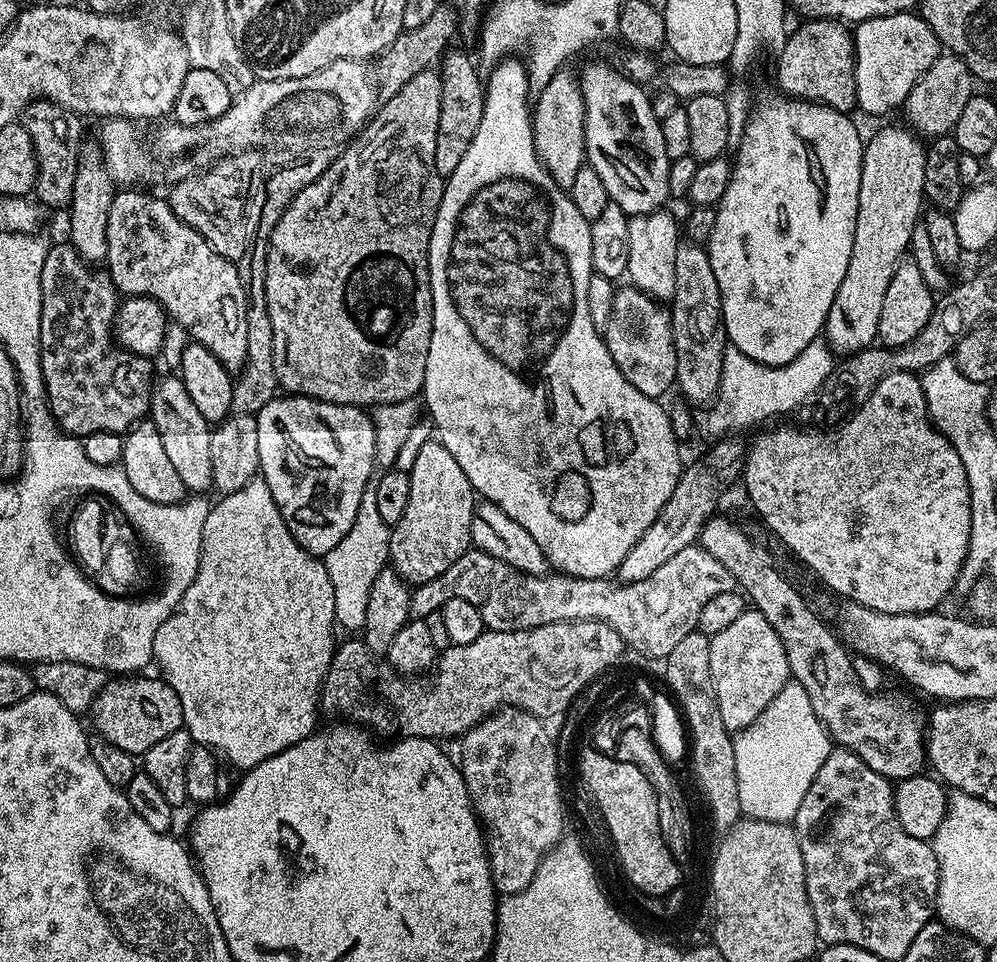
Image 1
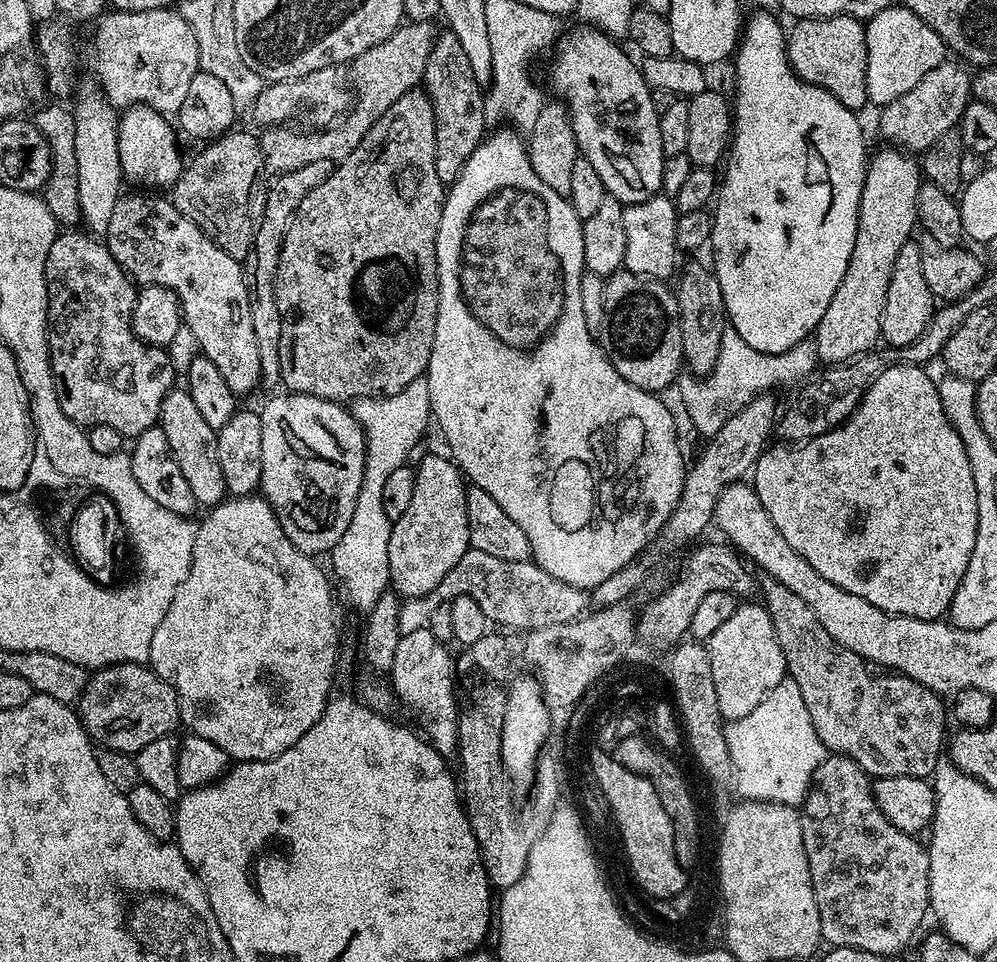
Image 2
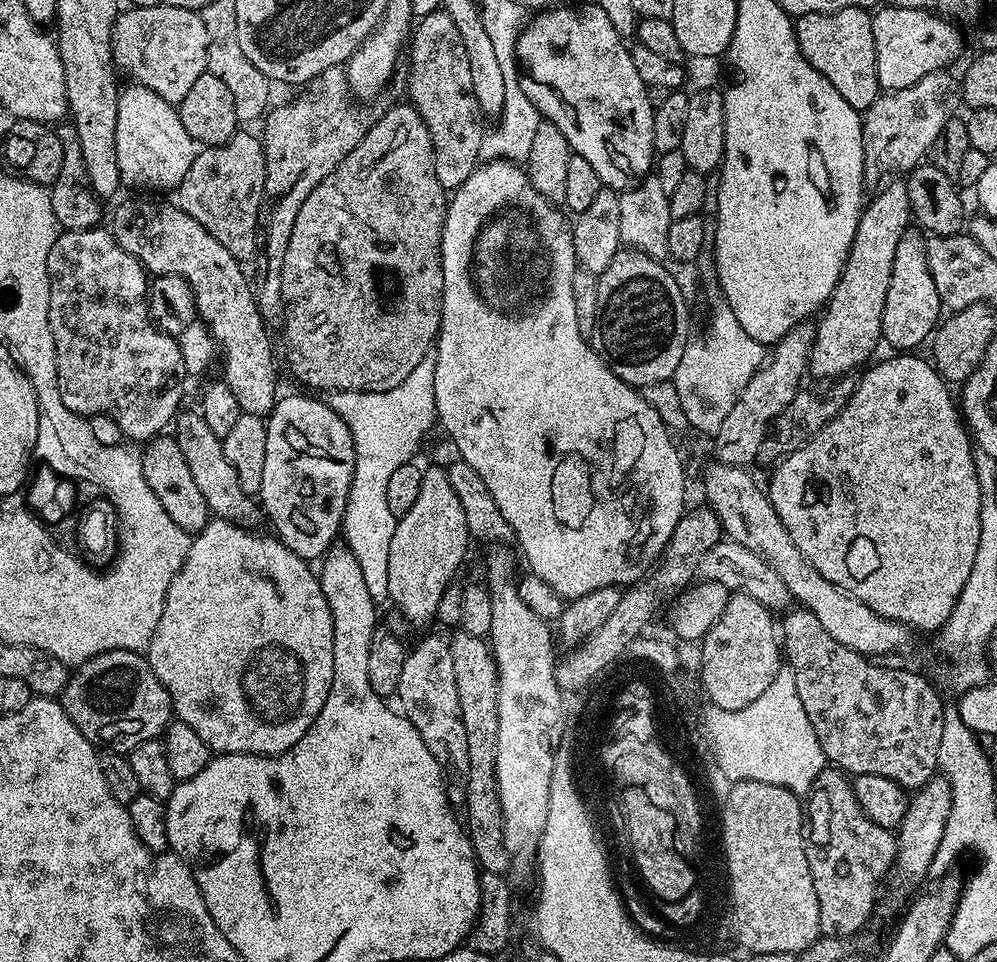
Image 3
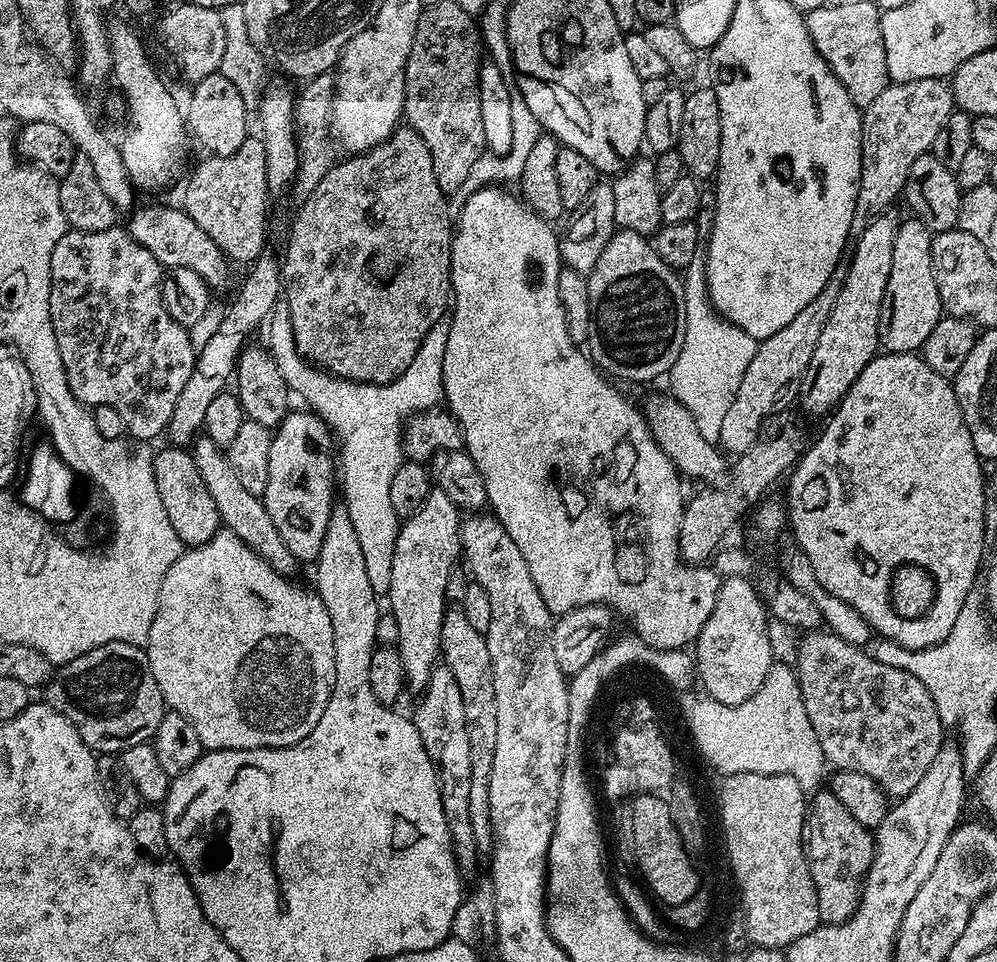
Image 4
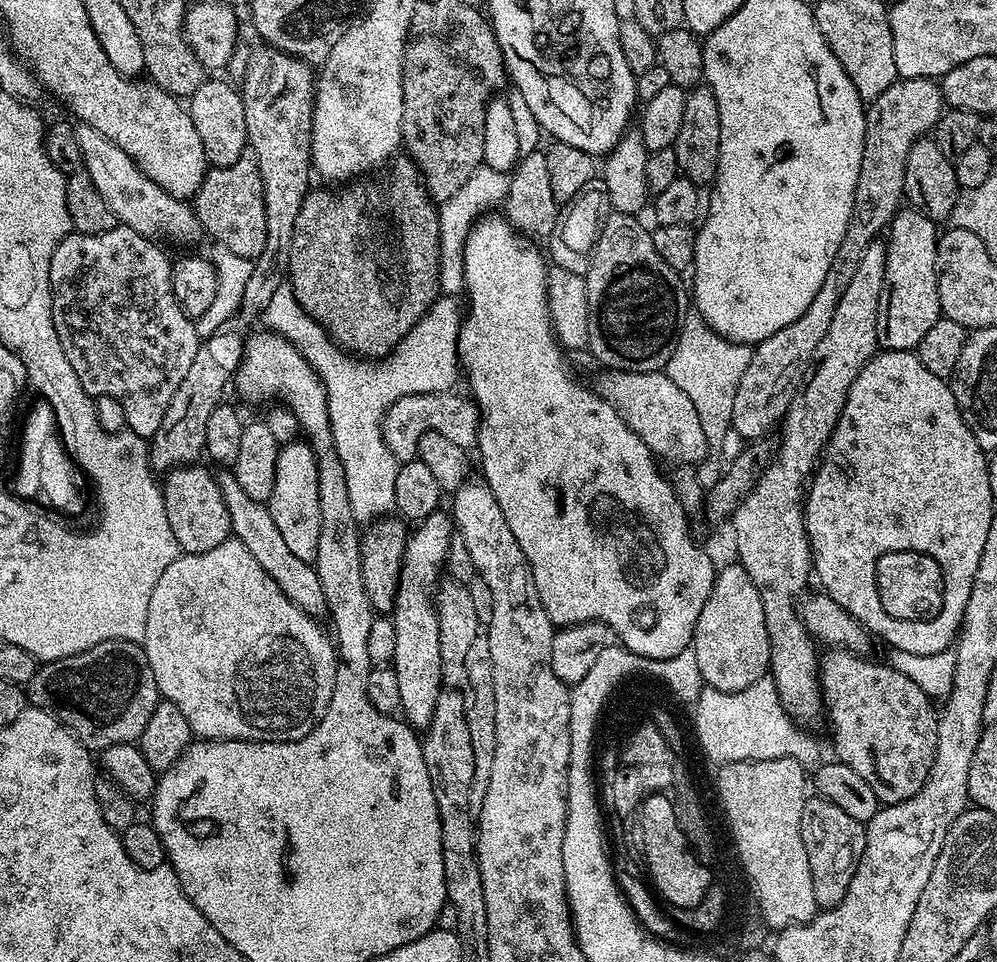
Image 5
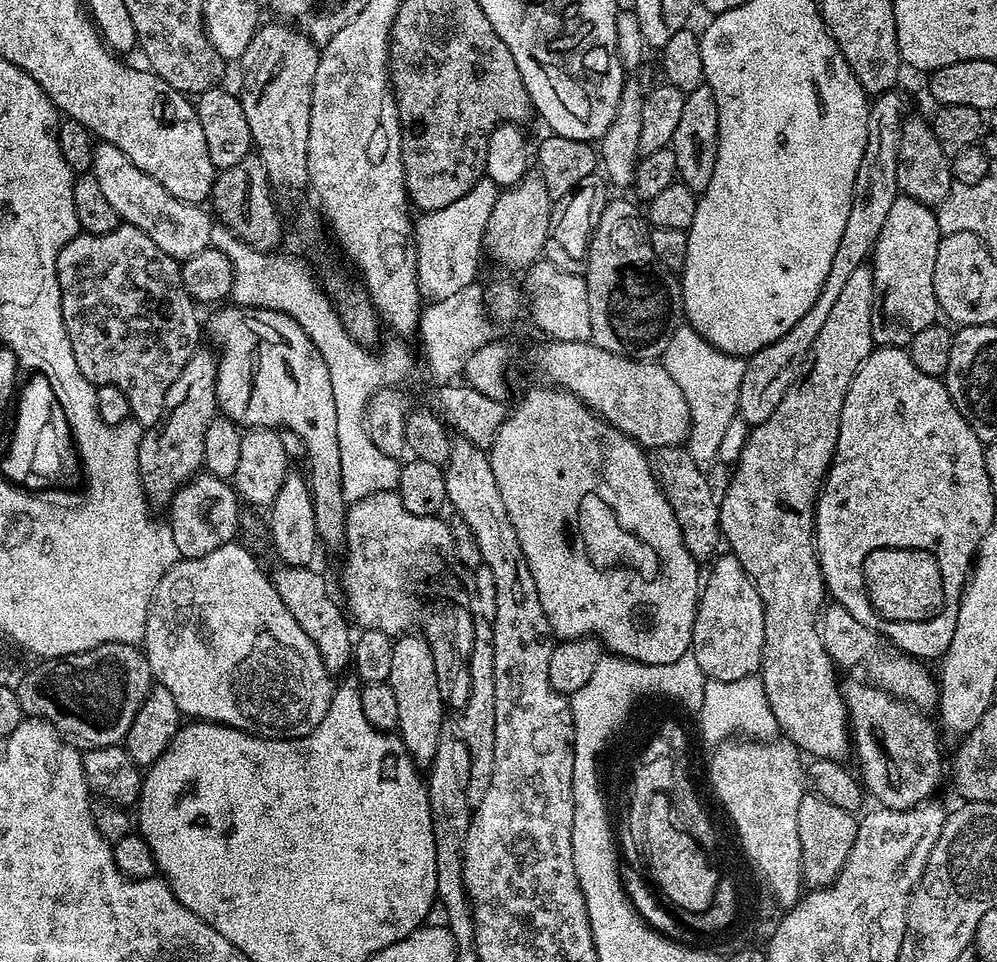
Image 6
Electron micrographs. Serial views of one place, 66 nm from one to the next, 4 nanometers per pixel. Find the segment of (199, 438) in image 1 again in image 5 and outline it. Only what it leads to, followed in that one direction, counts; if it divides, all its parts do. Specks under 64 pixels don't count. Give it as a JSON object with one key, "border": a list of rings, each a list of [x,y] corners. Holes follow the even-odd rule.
{"border":[[[224,470],[221,472],[224,473],[219,473],[216,476],[216,481],[222,490],[226,510],[230,514],[230,526],[234,539],[242,542],[242,546],[246,546],[246,550],[250,550],[250,554],[254,554],[258,566],[262,566],[262,570],[266,570],[266,574],[270,574],[270,578],[274,578],[274,582],[278,582],[278,590],[282,590],[282,594],[286,594],[286,598],[290,598],[290,602],[294,602],[294,606],[301,608],[307,616],[323,617],[327,613],[328,603],[326,594],[322,594],[322,582],[318,582],[315,567],[309,561],[295,556],[286,547],[288,540],[282,538],[282,533],[278,531],[274,518],[270,518],[267,503],[250,498],[250,494],[246,494],[246,490],[242,490],[242,486],[238,486],[235,471]]]}

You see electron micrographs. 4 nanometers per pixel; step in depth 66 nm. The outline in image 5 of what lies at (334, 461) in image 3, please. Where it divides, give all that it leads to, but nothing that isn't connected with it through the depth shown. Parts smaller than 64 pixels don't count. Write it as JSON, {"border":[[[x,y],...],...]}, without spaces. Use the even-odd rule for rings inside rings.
{"border":[[[298,438],[292,444],[285,444],[278,454],[278,466],[274,478],[274,490],[266,502],[270,518],[274,518],[282,538],[286,538],[286,547],[295,556],[315,561],[318,554],[318,530],[322,526],[322,514],[318,512],[318,486],[320,471],[312,445]]]}

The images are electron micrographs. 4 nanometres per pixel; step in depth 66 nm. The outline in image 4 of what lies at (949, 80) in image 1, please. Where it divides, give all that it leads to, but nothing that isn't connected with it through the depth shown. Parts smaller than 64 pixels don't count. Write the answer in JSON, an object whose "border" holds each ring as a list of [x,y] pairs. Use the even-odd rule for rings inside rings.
{"border":[[[918,78],[914,82],[902,82],[901,84],[889,83],[886,90],[882,90],[882,94],[878,94],[878,98],[874,98],[874,102],[870,102],[868,108],[862,112],[862,170],[860,171],[860,181],[858,182],[858,198],[854,206],[854,218],[852,219],[852,236],[857,237],[862,234],[870,222],[874,222],[874,218],[883,216],[885,212],[893,207],[892,203],[897,199],[901,199],[904,187],[906,186],[906,178],[910,174],[910,166],[914,166],[914,162],[923,152],[931,152],[934,138],[938,138],[938,130],[942,130],[942,126],[946,126],[946,118],[950,118],[950,114],[954,111],[954,101],[952,98],[952,86],[947,79],[939,80],[938,78]]]}

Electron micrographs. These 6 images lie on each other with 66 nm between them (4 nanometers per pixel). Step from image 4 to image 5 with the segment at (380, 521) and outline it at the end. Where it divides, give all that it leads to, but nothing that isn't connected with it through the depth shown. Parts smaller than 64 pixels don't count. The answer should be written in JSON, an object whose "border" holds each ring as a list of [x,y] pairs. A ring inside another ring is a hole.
{"border":[[[288,282],[280,284],[278,290],[274,290],[274,298],[270,298],[266,315],[267,327],[279,332],[294,347],[300,349],[312,364],[312,369],[319,374],[320,381],[324,383],[332,423],[332,437],[336,443],[338,458],[342,458],[342,470],[346,470],[346,491],[350,494],[350,507],[354,510],[354,518],[357,522],[365,522],[364,520],[376,522],[387,517],[396,507],[394,478],[398,478],[400,464],[394,458],[394,454],[390,454],[390,446],[386,446],[384,441],[384,411],[394,402],[398,402],[398,398],[413,394],[412,388],[408,388],[408,368],[404,368],[404,348],[399,348],[400,356],[396,355],[396,360],[392,360],[392,364],[386,364],[382,359],[373,362],[368,358],[353,358],[332,339],[328,329],[300,303],[296,291]]]}

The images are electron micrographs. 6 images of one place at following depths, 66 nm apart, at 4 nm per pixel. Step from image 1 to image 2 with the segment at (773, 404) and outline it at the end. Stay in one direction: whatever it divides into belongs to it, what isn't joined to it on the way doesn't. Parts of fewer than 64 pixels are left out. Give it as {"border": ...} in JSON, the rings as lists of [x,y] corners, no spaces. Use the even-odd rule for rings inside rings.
{"border":[[[728,326],[722,334],[721,349],[718,350],[717,362],[713,369],[707,375],[684,374],[679,377],[680,404],[684,407],[689,422],[704,438],[711,438],[722,430],[722,426],[732,415],[738,414],[751,400],[771,393],[776,390],[772,388],[778,387],[779,384],[788,388],[791,384],[799,385],[807,381],[817,371],[816,367],[818,368],[818,361],[815,343],[803,340],[794,345],[790,352],[777,356],[762,354],[762,350],[746,346],[746,342],[742,342],[738,333]]]}

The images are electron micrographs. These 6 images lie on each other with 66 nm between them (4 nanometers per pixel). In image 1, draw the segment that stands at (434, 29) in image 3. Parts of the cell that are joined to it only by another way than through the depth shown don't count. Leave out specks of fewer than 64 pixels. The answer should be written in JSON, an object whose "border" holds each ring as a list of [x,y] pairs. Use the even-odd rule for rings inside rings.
{"border":[[[449,50],[444,53],[438,64],[442,78],[442,110],[438,114],[438,142],[434,146],[434,166],[442,177],[450,177],[458,170],[458,162],[470,150],[470,142],[474,142],[474,134],[478,134],[478,122],[482,122],[484,113],[485,81],[482,72],[464,52]]]}

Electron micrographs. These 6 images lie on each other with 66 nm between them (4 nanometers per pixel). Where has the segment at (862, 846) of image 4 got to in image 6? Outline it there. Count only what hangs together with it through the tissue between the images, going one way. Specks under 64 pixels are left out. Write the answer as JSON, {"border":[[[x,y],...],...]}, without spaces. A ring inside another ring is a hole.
{"border":[[[805,794],[802,802],[798,802],[798,838],[802,842],[802,874],[805,885],[809,889],[830,888],[838,878],[842,866],[848,857],[848,851],[854,846],[857,817],[846,810],[838,810],[838,806],[826,802],[826,798],[815,794]]]}

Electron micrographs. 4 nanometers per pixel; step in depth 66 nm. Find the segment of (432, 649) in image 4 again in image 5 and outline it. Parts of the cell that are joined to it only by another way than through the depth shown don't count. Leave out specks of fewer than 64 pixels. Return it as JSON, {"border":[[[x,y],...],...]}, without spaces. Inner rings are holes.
{"border":[[[438,510],[434,514],[430,514],[426,519],[419,521],[415,525],[415,528],[411,535],[409,535],[405,548],[404,561],[401,564],[400,581],[397,582],[396,601],[390,616],[390,619],[392,619],[392,660],[390,660],[390,667],[394,670],[394,674],[398,674],[398,691],[402,698],[400,706],[403,719],[411,724],[413,728],[424,730],[427,729],[430,718],[434,718],[434,705],[438,702],[438,694],[441,692],[442,685],[445,683],[444,671],[442,670],[442,646],[438,646],[438,614],[436,613],[436,601],[434,597],[442,579],[442,569],[445,567],[448,558],[448,547],[454,538],[454,521],[447,511]]]}

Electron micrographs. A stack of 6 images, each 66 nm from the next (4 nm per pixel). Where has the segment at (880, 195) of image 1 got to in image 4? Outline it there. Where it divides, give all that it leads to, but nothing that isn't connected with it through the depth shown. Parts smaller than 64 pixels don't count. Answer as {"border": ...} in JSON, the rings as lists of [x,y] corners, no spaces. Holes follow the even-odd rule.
{"border":[[[889,210],[883,216],[874,218],[874,222],[870,222],[870,226],[860,236],[855,237],[854,247],[851,249],[851,252],[853,251],[852,260],[849,259],[847,261],[848,273],[846,274],[846,282],[842,282],[842,294],[838,294],[838,302],[834,302],[834,311],[830,313],[830,319],[827,320],[826,327],[822,330],[822,338],[818,338],[818,346],[814,349],[814,358],[810,358],[810,366],[808,367],[810,375],[806,380],[806,391],[802,396],[802,404],[804,400],[805,409],[803,408],[803,411],[805,413],[808,411],[812,416],[827,417],[835,409],[836,405],[840,403],[841,398],[846,394],[846,390],[850,390],[850,386],[854,386],[854,378],[858,378],[858,374],[862,370],[866,370],[868,363],[878,354],[878,349],[880,348],[880,315],[882,314],[882,302],[886,298],[886,282],[890,282],[890,262],[894,262],[894,238],[898,234],[902,223],[901,217],[896,217],[894,213],[895,211]]]}

